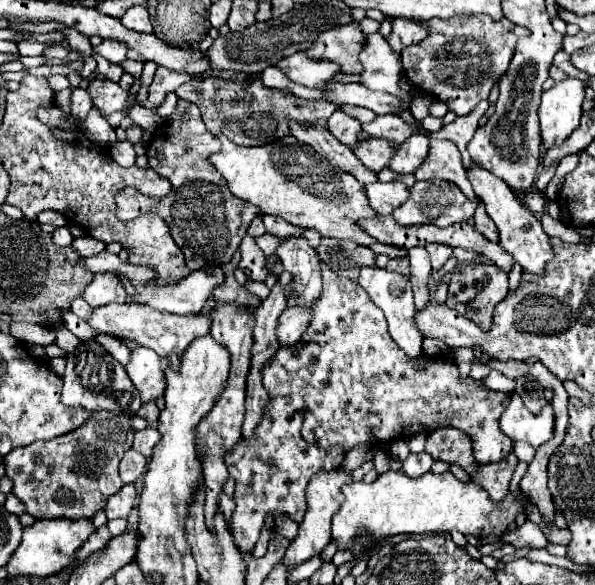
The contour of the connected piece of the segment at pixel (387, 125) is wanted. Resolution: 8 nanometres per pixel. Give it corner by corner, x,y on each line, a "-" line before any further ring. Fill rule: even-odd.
378,115
374,121
364,123
362,129
372,135
372,137
382,137
382,139
392,139
398,145
404,143
410,135
412,129
408,123
400,119
400,115

